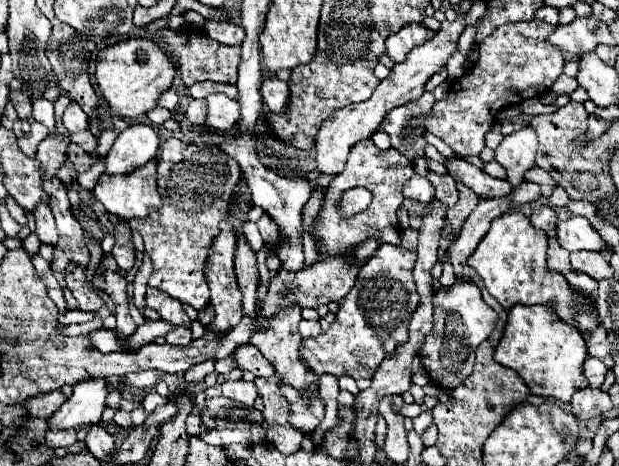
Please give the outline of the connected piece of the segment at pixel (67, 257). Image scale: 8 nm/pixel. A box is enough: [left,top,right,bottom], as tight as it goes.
[47,185,89,287]

